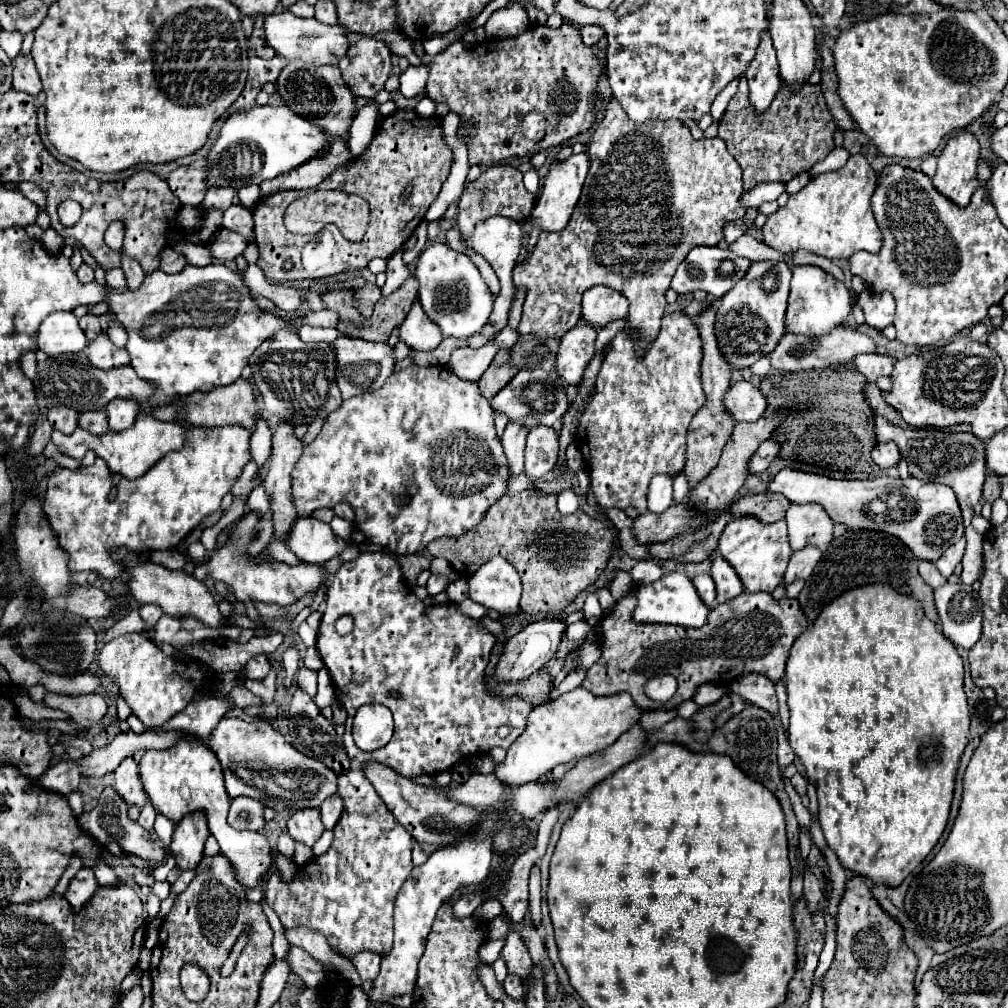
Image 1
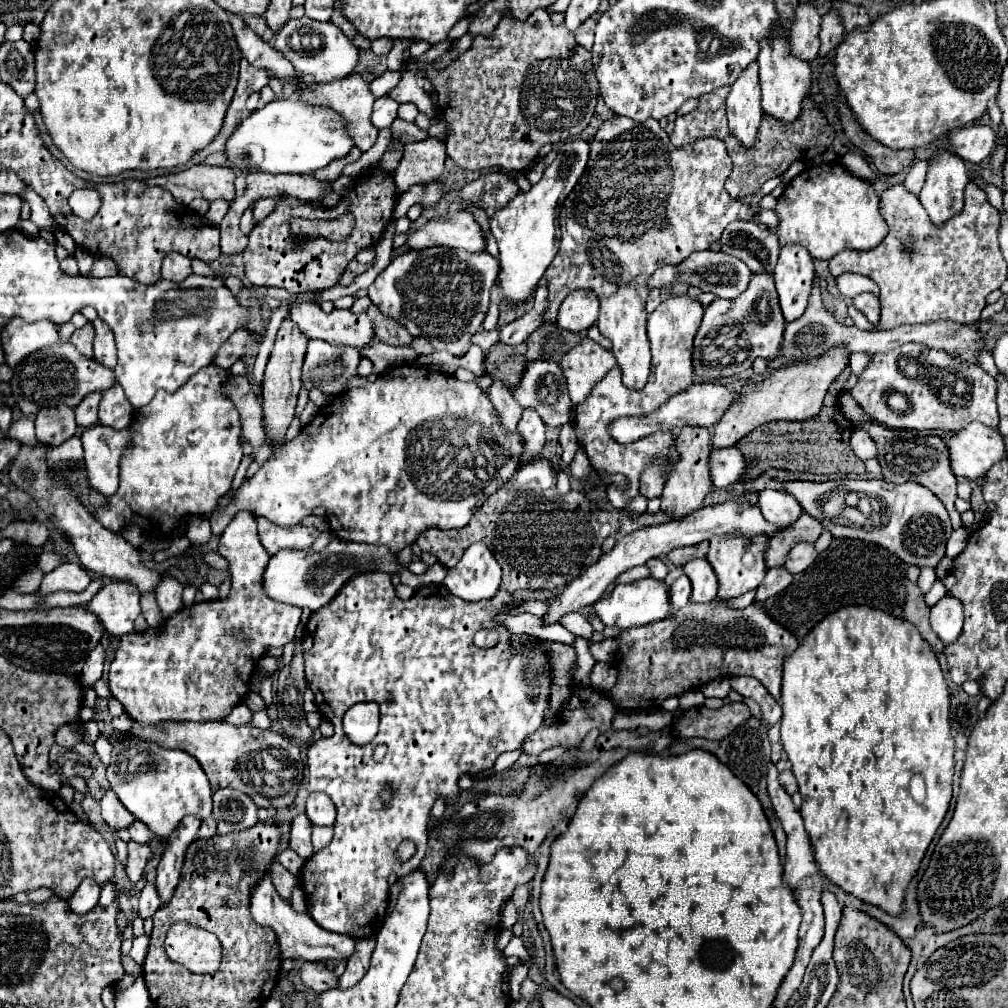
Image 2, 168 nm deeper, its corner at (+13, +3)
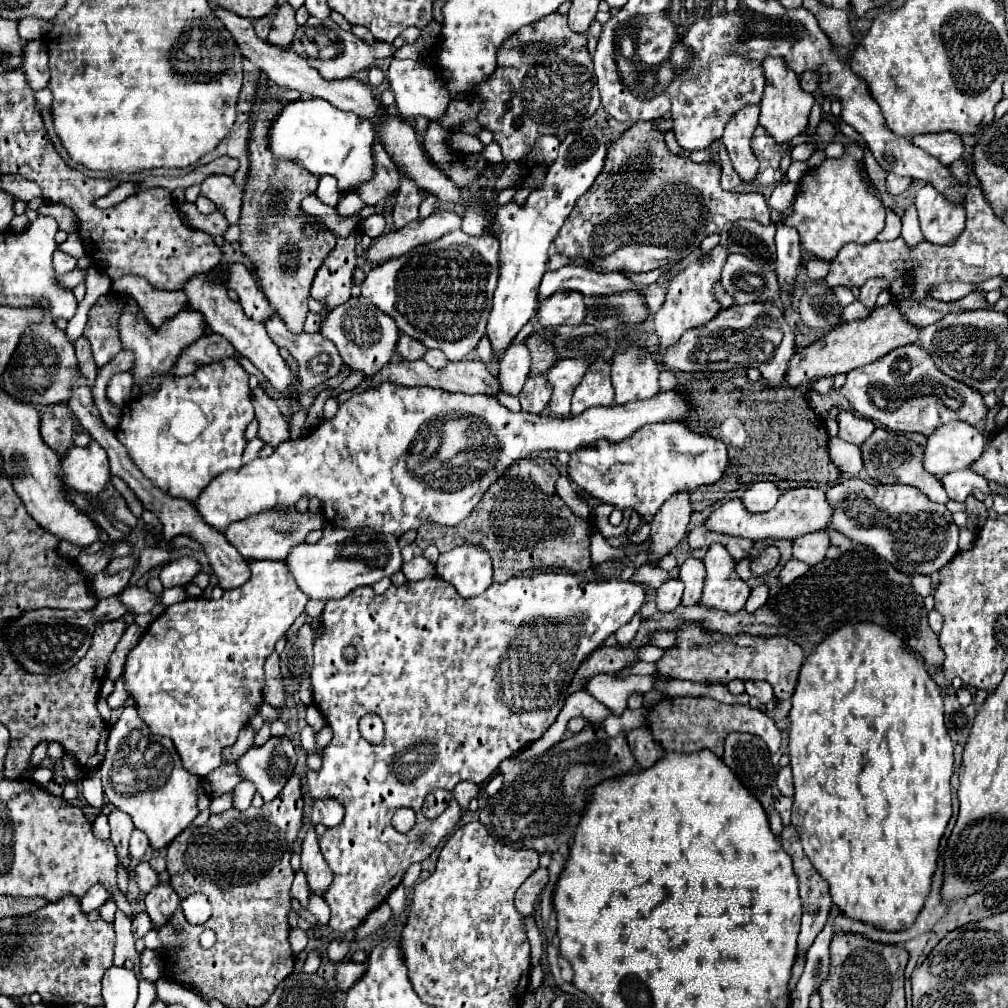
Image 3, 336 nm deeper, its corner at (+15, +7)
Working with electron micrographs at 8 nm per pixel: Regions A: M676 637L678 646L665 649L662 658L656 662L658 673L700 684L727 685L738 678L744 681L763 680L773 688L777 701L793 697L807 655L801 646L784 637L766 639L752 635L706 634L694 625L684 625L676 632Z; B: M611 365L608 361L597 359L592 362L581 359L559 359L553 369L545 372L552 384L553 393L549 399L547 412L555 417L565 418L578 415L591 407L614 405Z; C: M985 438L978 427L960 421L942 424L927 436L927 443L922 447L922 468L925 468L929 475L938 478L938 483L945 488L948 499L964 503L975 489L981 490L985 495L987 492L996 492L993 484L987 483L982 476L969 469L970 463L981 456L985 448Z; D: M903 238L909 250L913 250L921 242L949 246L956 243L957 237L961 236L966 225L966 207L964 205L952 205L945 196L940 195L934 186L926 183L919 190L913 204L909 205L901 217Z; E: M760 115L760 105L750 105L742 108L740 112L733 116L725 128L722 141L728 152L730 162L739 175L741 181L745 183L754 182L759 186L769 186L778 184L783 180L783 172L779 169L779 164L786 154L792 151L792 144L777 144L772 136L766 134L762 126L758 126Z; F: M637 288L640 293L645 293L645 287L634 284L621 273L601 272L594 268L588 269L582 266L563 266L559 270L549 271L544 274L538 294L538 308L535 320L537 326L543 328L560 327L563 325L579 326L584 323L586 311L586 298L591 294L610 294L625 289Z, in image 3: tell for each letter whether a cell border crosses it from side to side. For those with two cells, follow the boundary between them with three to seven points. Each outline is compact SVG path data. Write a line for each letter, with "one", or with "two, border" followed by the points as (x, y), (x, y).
A: one
B: two, border (591, 362), (571, 394), (571, 414)
C: two, border (968, 469), (945, 472), (937, 477)
D: two, border (913, 203), (919, 229), (924, 240)
E: two, border (758, 126), (752, 133), (750, 143), (759, 163), (754, 181)
F: two, border (585, 299), (574, 290), (557, 290), (538, 301)

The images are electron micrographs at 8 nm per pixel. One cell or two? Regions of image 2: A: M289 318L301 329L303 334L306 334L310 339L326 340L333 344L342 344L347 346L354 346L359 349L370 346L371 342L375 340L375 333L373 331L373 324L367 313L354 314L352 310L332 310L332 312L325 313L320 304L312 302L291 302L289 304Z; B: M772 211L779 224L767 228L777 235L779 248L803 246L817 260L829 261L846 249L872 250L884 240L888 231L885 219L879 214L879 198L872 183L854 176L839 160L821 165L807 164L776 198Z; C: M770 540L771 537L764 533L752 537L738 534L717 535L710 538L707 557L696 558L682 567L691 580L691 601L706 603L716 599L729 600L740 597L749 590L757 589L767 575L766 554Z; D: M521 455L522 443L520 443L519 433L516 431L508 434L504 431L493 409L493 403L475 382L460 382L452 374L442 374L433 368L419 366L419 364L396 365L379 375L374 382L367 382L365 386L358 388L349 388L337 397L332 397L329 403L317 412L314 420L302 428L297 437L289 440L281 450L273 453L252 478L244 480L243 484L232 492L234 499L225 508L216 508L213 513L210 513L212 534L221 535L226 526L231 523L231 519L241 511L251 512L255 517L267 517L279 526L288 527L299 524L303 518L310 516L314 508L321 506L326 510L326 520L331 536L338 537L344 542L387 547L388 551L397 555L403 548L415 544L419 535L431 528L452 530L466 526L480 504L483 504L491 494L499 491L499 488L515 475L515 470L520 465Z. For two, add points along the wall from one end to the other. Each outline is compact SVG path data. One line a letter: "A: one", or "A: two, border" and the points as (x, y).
A: one
B: one
C: two, border (706, 558), (717, 578), (716, 596), (718, 598)
D: one

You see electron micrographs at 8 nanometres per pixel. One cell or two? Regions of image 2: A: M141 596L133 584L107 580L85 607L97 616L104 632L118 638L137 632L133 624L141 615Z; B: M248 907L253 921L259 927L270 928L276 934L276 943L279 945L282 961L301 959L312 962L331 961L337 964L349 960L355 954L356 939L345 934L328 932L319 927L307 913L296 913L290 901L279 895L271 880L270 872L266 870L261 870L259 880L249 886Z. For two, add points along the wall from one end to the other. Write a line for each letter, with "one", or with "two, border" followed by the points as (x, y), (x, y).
A: one
B: one

